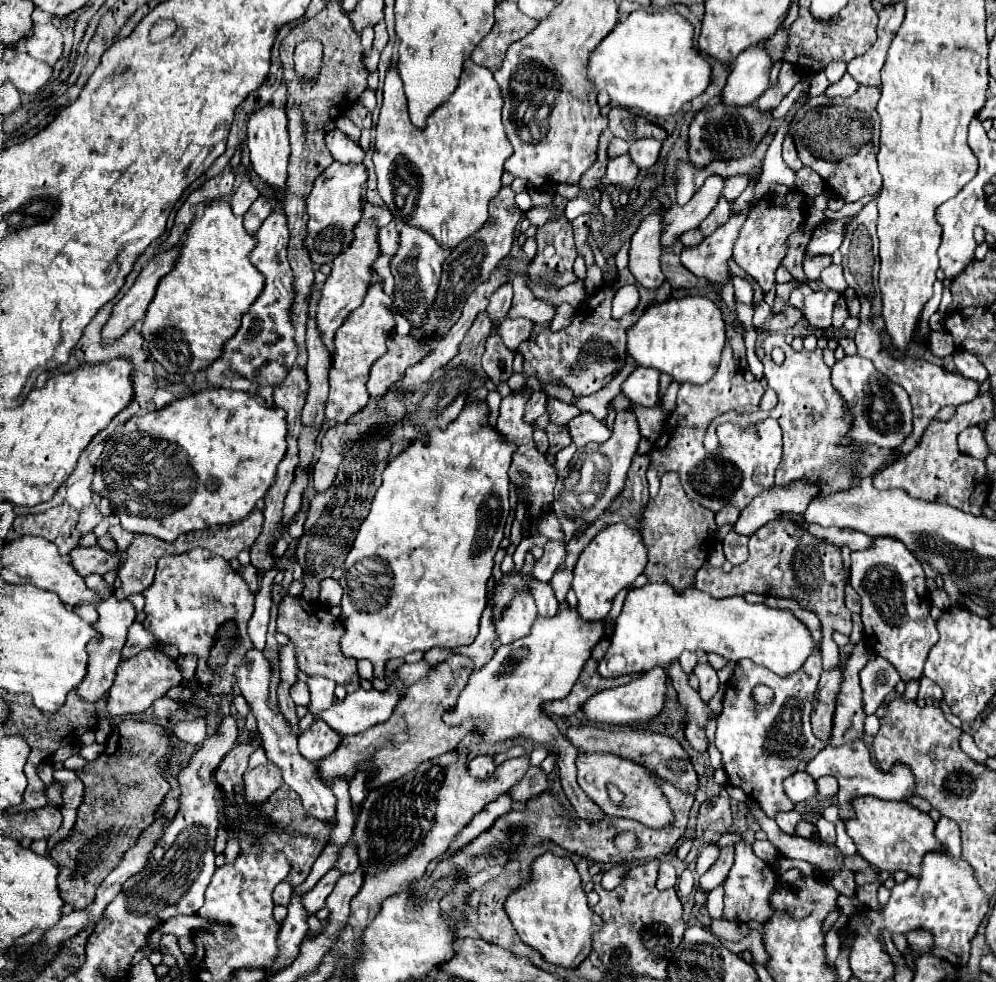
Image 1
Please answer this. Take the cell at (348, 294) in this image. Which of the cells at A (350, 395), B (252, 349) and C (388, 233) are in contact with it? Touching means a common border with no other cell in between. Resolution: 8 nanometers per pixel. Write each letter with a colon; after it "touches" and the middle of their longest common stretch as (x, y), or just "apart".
A: touches (346, 319)
B: apart
C: touches (377, 242)

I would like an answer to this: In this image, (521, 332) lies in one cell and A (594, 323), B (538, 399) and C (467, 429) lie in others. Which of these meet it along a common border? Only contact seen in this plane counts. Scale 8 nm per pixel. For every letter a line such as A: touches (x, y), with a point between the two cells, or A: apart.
A: touches (524, 341)
B: apart
C: apart

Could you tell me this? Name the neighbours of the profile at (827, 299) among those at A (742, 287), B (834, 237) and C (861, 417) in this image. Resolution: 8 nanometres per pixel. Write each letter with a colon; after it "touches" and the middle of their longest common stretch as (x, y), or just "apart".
A: apart
B: apart
C: apart

